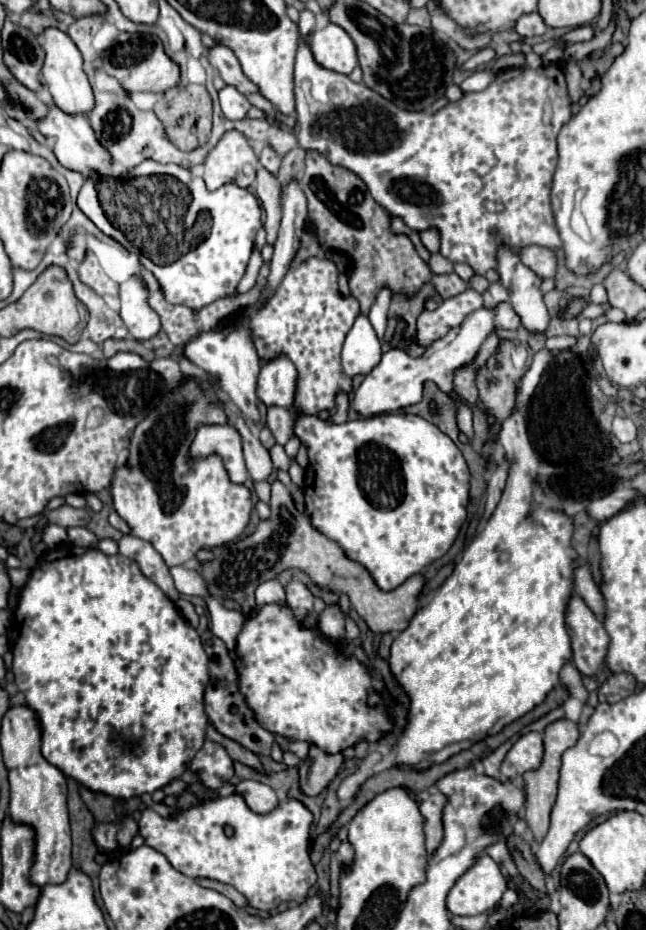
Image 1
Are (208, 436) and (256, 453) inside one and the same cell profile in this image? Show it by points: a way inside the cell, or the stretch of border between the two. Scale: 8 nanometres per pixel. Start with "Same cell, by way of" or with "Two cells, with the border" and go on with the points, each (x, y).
Two cells, with the border (228, 424), (235, 427), (235, 429), (239, 431), (241, 437), (243, 438), (242, 446), (246, 463), (246, 470), (250, 475), (251, 483)

